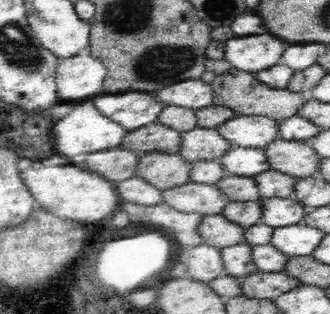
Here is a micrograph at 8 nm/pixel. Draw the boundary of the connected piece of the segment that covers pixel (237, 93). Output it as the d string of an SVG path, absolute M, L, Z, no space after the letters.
M233 67L228 73L218 75L212 82L212 88L214 89L214 105L230 108L237 115L266 116L274 118L278 122L286 121L292 116L299 115L306 102L312 98L310 93L305 94L292 92L288 89L278 90L272 88L259 82L254 73L243 72Z

